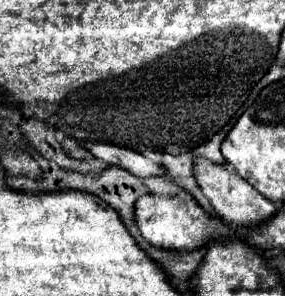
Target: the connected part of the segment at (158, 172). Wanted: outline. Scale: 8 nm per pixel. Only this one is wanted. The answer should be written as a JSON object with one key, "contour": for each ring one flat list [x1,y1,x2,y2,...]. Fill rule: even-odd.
{"contour":[[84,144,96,158,104,160,106,164,114,164,120,166,124,170,128,170,130,174,138,176,138,178,162,178,166,176,166,168,156,162,146,158,140,152,128,150,128,148,120,148,120,146,112,146,112,144]]}

